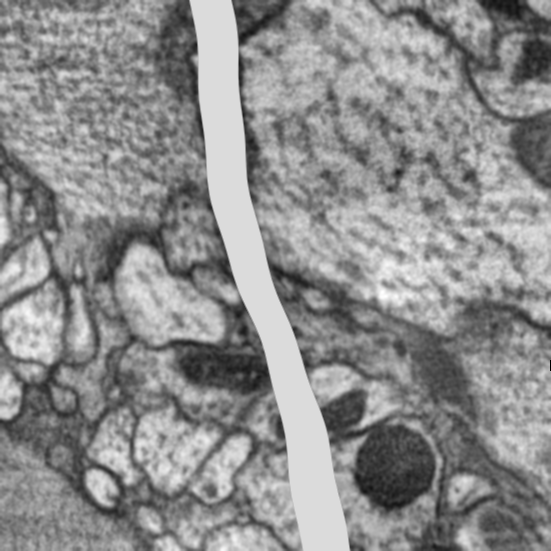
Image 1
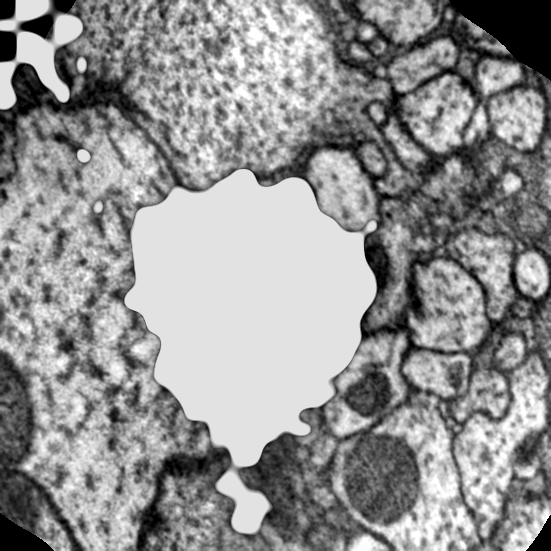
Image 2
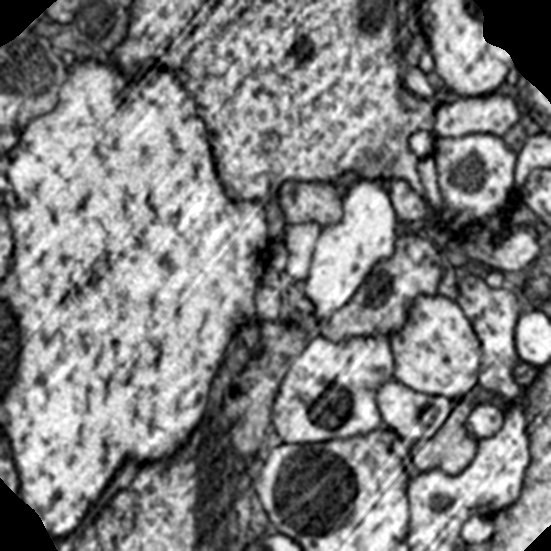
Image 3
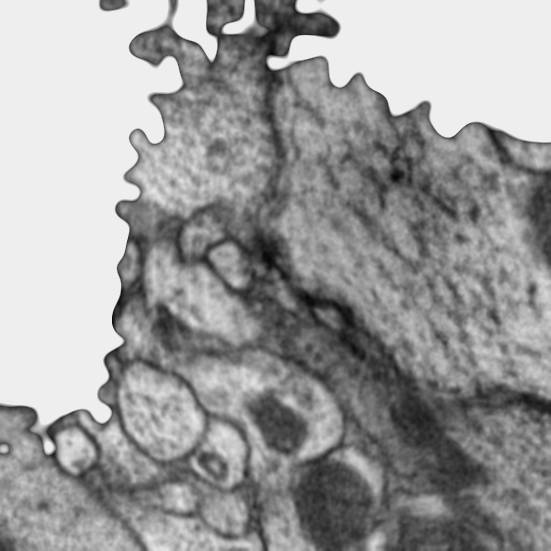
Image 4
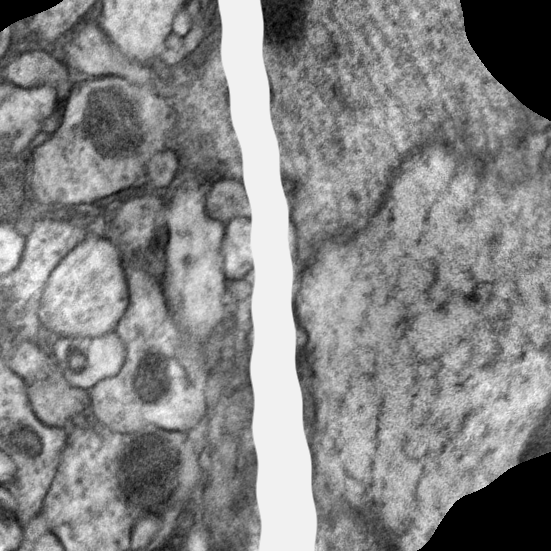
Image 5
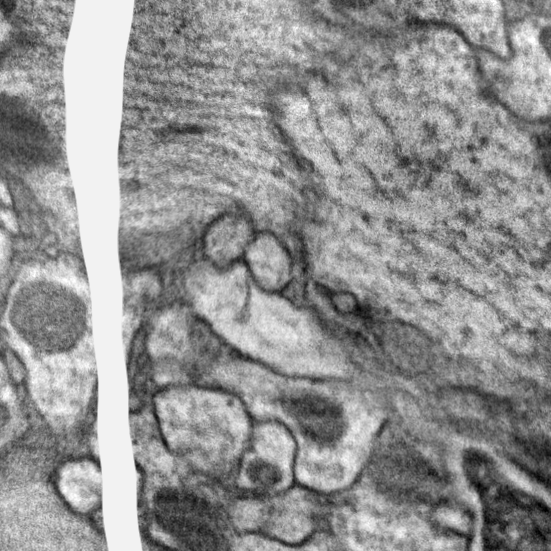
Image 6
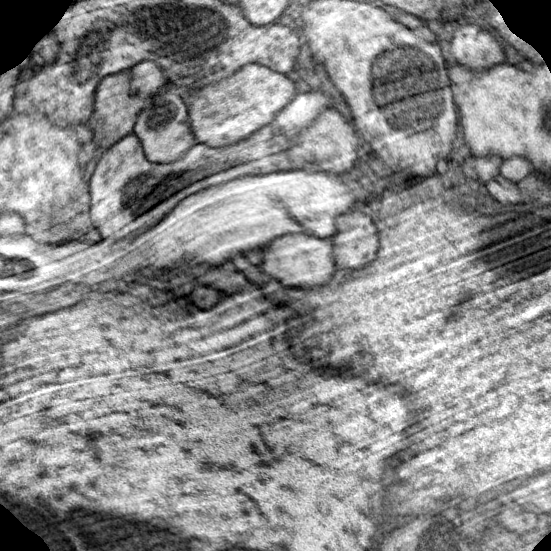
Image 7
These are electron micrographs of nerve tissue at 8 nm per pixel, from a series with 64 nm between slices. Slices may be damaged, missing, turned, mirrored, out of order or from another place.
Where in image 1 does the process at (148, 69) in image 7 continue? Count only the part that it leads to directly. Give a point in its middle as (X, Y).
(151, 520)

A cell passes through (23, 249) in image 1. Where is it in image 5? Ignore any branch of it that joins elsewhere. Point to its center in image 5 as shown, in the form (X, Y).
(92, 51)

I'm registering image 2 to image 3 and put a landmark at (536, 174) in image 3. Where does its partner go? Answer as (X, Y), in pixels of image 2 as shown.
(496, 97)

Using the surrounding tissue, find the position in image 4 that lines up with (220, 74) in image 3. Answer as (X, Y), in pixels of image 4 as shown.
(229, 65)

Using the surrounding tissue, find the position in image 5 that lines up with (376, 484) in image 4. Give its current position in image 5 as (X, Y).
(186, 490)

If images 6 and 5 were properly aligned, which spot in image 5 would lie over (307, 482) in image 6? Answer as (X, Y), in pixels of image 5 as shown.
(96, 398)

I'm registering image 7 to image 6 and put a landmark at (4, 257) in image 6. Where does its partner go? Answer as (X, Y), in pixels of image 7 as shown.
(470, 124)

